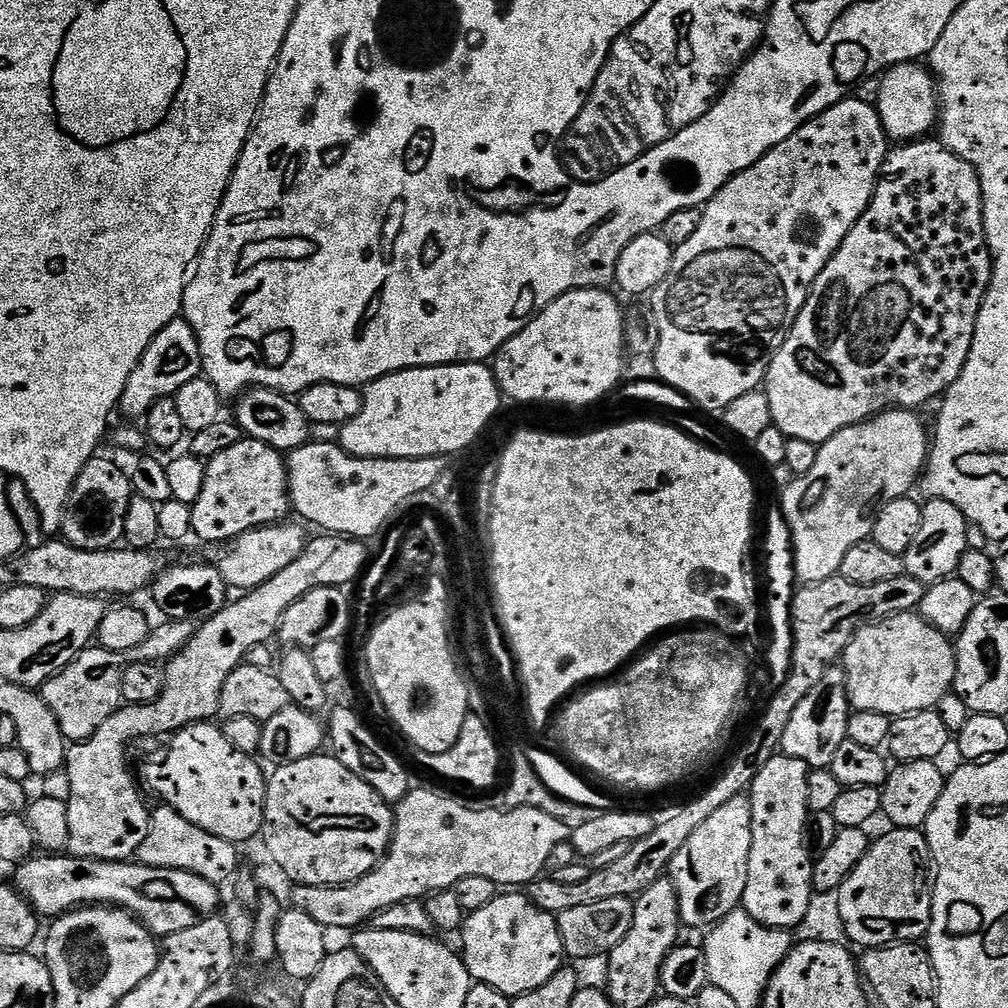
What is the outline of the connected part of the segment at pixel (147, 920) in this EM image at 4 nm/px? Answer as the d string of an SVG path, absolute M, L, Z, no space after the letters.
M36 854L15 869L14 887L41 918L63 916L74 908L111 906L131 912L153 937L173 936L207 920L221 907L217 885L193 872L151 868L139 862L91 860L71 854Z

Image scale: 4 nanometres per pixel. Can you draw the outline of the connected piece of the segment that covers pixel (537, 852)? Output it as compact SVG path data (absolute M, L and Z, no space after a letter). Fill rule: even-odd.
M413 787L395 805L392 841L371 872L349 884L293 887L291 907L310 914L325 930L356 930L377 912L403 900L455 889L462 878L477 876L490 878L498 886L527 886L547 869L554 846L569 839L569 825L542 810L497 808L467 808L440 792Z

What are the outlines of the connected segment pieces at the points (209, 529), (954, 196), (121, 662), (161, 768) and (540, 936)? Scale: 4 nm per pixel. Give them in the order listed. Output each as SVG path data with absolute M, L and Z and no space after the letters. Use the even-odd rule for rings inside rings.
M241 438L230 450L222 450L207 461L202 494L192 504L195 539L223 545L256 528L287 521L289 516L288 465L277 448L261 440Z
M921 138L911 142L901 143L899 146L893 147L888 153L888 157L884 160L884 165L880 168L880 176L876 180L876 192L872 195L872 205L868 207L862 214L862 218L858 218L858 222L850 230L850 234L846 234L846 238L838 246L838 250L832 255L832 261L822 270L822 274L818 274L818 278L812 283L812 289L808 292L808 301L802 306L802 310L798 314L798 318L794 322L794 326L788 332L786 342L780 349L776 351L776 356L770 362L768 374L766 377L766 391L768 393L768 401L770 402L770 414L772 415L772 423L775 427L780 428L785 436L789 438L802 438L806 442L814 445L825 444L834 434L838 434L844 428L849 428L852 424L860 424L864 420L871 420L874 416L879 416L881 412L889 410L920 410L927 400L935 401L937 398L943 397L948 391L948 387L954 383L962 374L962 370L966 366L966 358L970 354L970 346L974 342L974 330L978 322L978 314L980 308L984 305L984 298L988 294L988 283L992 280L992 253L988 251L988 239L984 233L984 203L982 202L982 186L978 174L974 170L974 166L970 162L966 162L962 158L958 158L951 152L948 147L940 143L936 138Z
M89 646L68 663L62 671L40 685L40 697L54 710L54 718L58 718L58 726L62 726L65 741L79 742L89 740L121 707L120 683L124 669L130 663L129 657L123 652L111 652L99 646Z
M205 722L192 724L171 737L172 749L157 764L152 764L145 774L144 780L161 796L167 807L173 808L186 822L214 834L218 838L231 840L233 844L243 845L243 840L251 836L259 837L264 827L264 789L266 772L255 763L253 757L242 754L226 742L223 727L215 723Z
M519 891L509 892L512 892L509 896L496 895L489 904L465 919L462 959L473 981L515 998L546 986L546 982L550 982L550 978L554 978L556 971L565 963L566 957L559 919L539 909Z

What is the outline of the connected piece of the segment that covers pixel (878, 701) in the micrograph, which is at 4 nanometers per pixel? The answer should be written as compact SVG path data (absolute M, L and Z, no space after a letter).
M903 612L856 633L842 657L848 698L857 712L874 710L893 718L935 709L956 682L954 644L920 615Z

